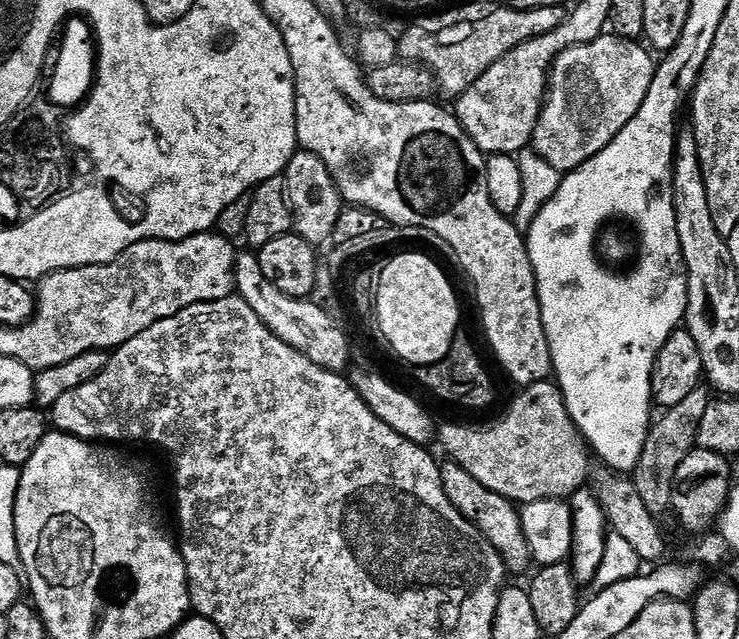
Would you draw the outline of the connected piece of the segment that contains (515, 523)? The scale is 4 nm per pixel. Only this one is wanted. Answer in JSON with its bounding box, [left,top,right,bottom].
[440,463,532,573]

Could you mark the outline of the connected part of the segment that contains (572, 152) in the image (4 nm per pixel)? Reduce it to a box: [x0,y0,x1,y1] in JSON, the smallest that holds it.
[531,32,657,174]

